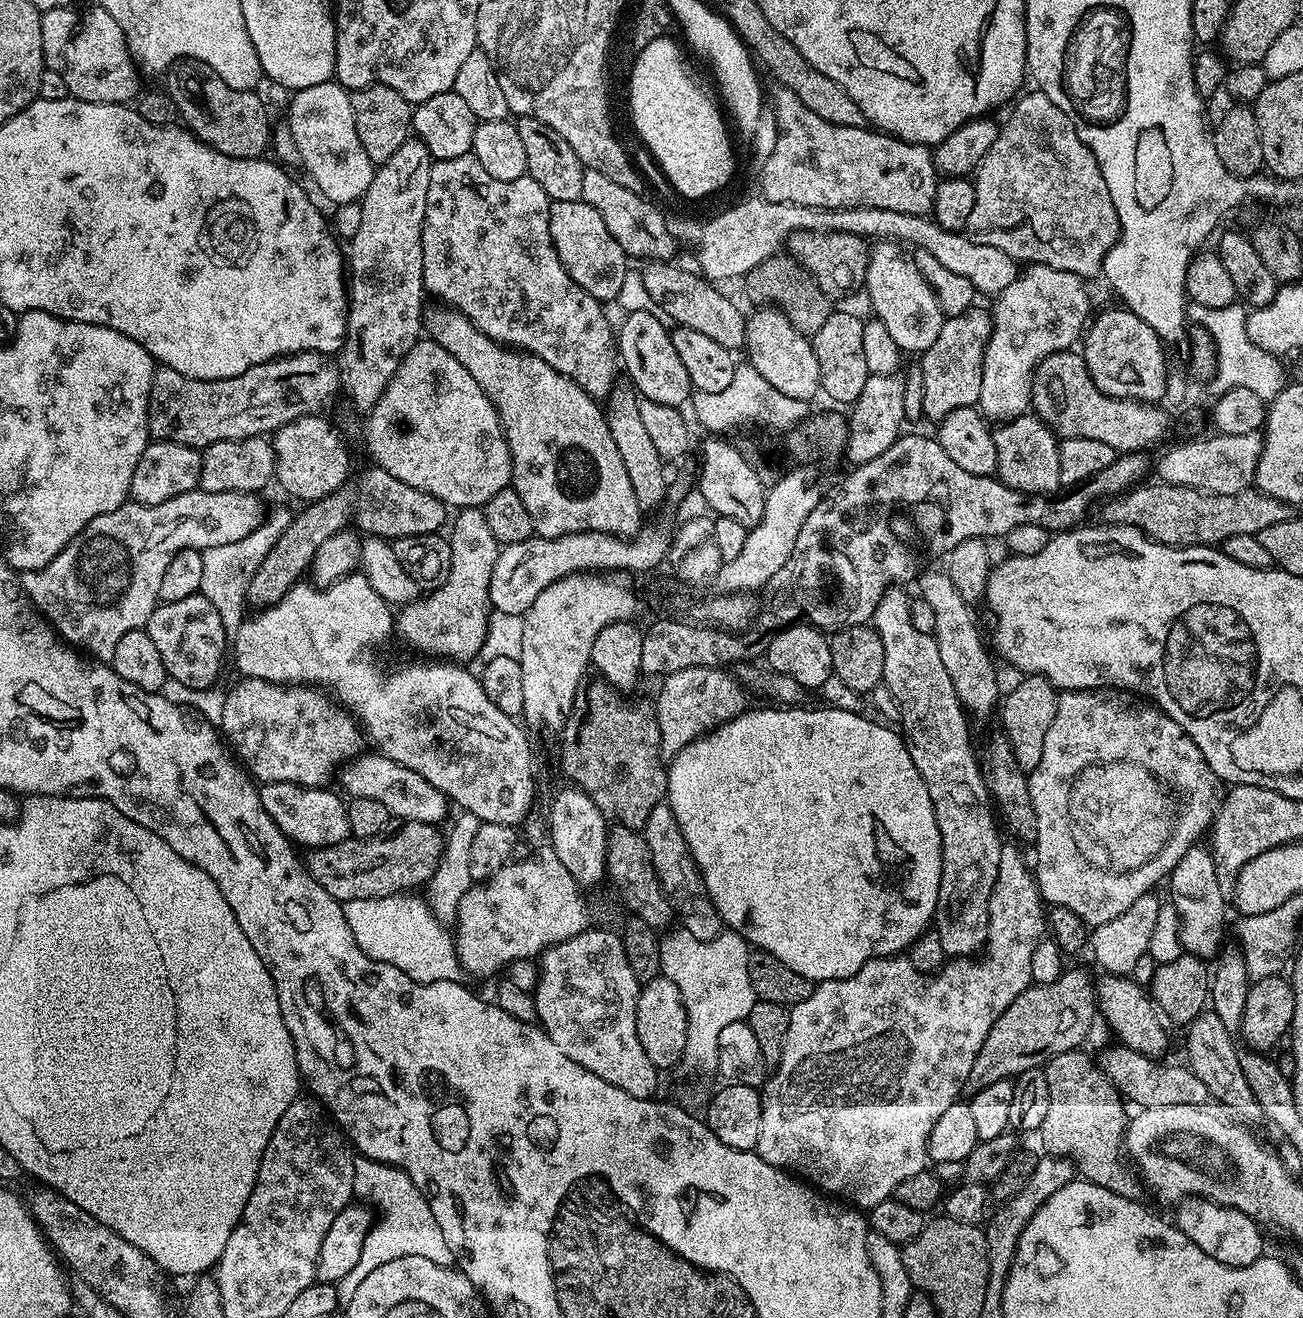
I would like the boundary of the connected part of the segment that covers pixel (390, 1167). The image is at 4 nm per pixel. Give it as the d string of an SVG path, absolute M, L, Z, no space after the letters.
M367 1158L357 1159L354 1192L361 1201L380 1211L380 1220L378 1216L368 1229L368 1237L362 1246L362 1258L358 1258L358 1266L354 1266L354 1270L350 1270L350 1274L340 1280L338 1291L341 1301L347 1302L354 1298L354 1290L362 1286L368 1275L373 1270L378 1270L378 1266L383 1266L385 1262L394 1262L394 1258L417 1256L430 1258L430 1262L438 1262L438 1266L453 1267L450 1246L446 1246L446 1238L442 1238L442 1230L438 1230L434 1214L430 1214L426 1198L420 1193L418 1186L414 1186L411 1178L395 1164L383 1164Z

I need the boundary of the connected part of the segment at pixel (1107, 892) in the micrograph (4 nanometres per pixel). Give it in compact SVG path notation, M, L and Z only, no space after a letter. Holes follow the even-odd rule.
M1078 688L1064 690L1057 695L1054 722L1050 722L1050 726L1046 730L1046 742L1042 746L1042 758L1039 759L1038 766L1034 766L1034 770L1028 773L1028 785L1030 786L1030 802L1034 802L1034 818L1038 818L1034 845L1034 851L1036 851L1034 875L1036 887L1040 889L1040 899L1045 905L1052 908L1074 910L1074 914L1078 914L1078 918L1082 918L1082 922L1088 925L1089 929L1102 926L1102 922L1110 922L1110 918L1118 918L1118 914L1122 914L1122 910L1130 910L1130 906L1134 906L1134 902L1138 902L1138 898L1149 895L1155 889L1152 887L1163 876L1165 879L1174 866L1178 866L1178 862L1184 857L1186 850L1192 848L1199 841L1196 839L1200 834L1207 833L1211 829L1212 822L1216 819L1220 792L1220 789L1218 790L1219 781L1210 770L1206 758L1202 758L1198 746L1194 746L1192 739L1184 733L1182 726L1178 726L1178 722L1174 722L1174 718L1161 712L1155 704L1145 702L1139 695L1115 688ZM1116 724L1124 724L1124 728L1128 728L1128 732L1132 732L1132 756L1082 756L1082 764L1078 764L1078 768L1076 768L1076 760L1080 760L1080 744L1084 744L1084 748L1108 748L1108 732L1112 732L1112 736L1116 736ZM1149 760L1168 760L1170 767L1180 768L1180 777L1176 778Z

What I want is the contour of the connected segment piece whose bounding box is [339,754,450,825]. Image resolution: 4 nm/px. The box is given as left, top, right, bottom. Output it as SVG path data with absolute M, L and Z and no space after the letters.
M361 754L351 761L343 769L344 777L341 778L339 787L349 797L374 798L374 802L382 802L386 806L389 817L403 822L413 820L414 822L426 822L427 824L439 825L440 819L450 809L450 801L444 793L439 792L422 774L394 762L390 758L379 754Z

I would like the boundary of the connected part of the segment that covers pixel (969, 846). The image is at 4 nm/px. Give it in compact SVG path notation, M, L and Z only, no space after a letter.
M892 586L885 591L884 596L878 602L878 606L872 614L870 623L872 627L876 629L878 638L880 638L882 642L882 654L884 655L884 679L882 683L889 688L890 694L893 699L896 700L896 706L899 712L898 724L902 729L904 742L908 746L910 758L914 758L914 766L918 766L918 774L922 778L922 782L926 782L926 790L930 790L930 802L934 806L934 814L938 822L938 834L942 842L942 878L938 882L938 902L936 903L936 915L934 917L934 931L938 934L938 938L942 938L942 950L944 951L945 957L972 958L975 957L988 942L988 907L990 906L990 894L994 890L994 882L998 878L998 870L1000 869L1002 839L1000 840L1000 832L996 829L998 820L994 815L993 805L990 803L988 787L984 781L981 761L978 759L977 753L976 756L972 753L972 740L968 737L968 724L970 725L969 717L960 706L958 694L954 694L954 682L950 682L950 674L946 674L946 665L942 663L942 658L938 654L935 636L932 634L918 634L918 630L914 630L914 626L910 622L910 596L907 596L900 588L903 587Z

